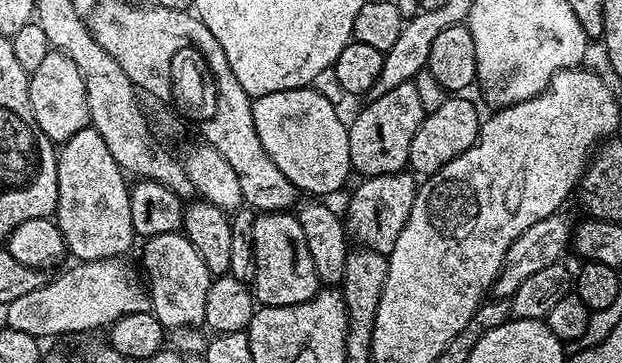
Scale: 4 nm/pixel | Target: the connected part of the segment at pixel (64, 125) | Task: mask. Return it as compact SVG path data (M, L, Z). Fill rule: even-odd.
M49 51L38 71L28 78L28 94L34 119L52 142L63 143L70 139L70 135L89 128L86 83L82 83L82 71L78 71L70 55Z

